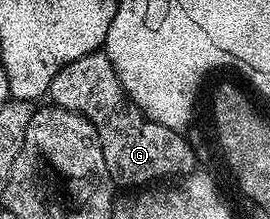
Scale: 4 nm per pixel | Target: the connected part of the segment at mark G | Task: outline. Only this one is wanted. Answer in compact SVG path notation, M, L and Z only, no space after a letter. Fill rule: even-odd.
M105 50L93 51L64 65L60 73L52 77L48 99L53 106L68 109L94 126L104 149L104 165L110 174L110 182L119 188L142 189L159 181L185 177L195 170L194 151L185 139L187 136L146 117L126 96Z

